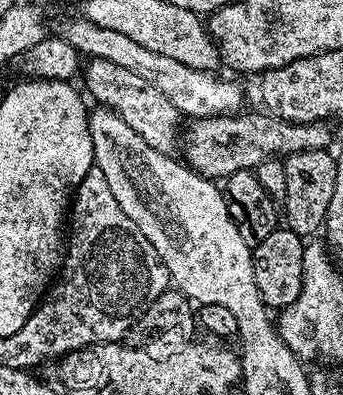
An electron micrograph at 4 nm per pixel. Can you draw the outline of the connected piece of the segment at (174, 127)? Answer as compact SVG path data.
M91 58L85 64L86 87L90 90L89 98L95 104L107 107L109 111L115 111L125 123L140 137L144 137L147 145L152 145L165 155L174 155L177 147L180 147L180 127L178 131L179 111L176 106L168 101L152 81L144 81L138 74L123 66L114 65L110 60Z

